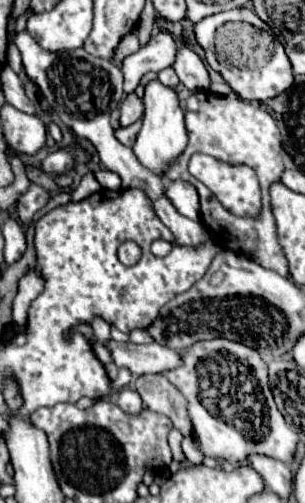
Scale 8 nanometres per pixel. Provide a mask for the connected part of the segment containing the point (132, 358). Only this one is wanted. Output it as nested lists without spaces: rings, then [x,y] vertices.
[[[108,340],[106,348],[118,368],[128,368],[134,376],[154,374],[162,370],[170,370],[182,364],[180,354],[156,342],[152,344],[132,344],[132,342],[116,342]]]

